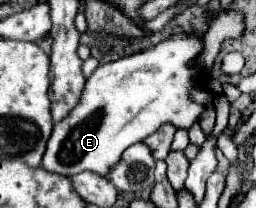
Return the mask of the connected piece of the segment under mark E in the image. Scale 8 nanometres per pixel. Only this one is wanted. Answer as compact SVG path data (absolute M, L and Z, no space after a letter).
M194 31L172 33L156 47L100 65L86 81L82 101L66 119L54 125L42 167L60 175L76 175L82 171L106 175L126 147L144 141L162 123L172 123L176 129L192 127L205 111L204 105L196 105L188 97L194 79L188 63L200 51L202 39Z

